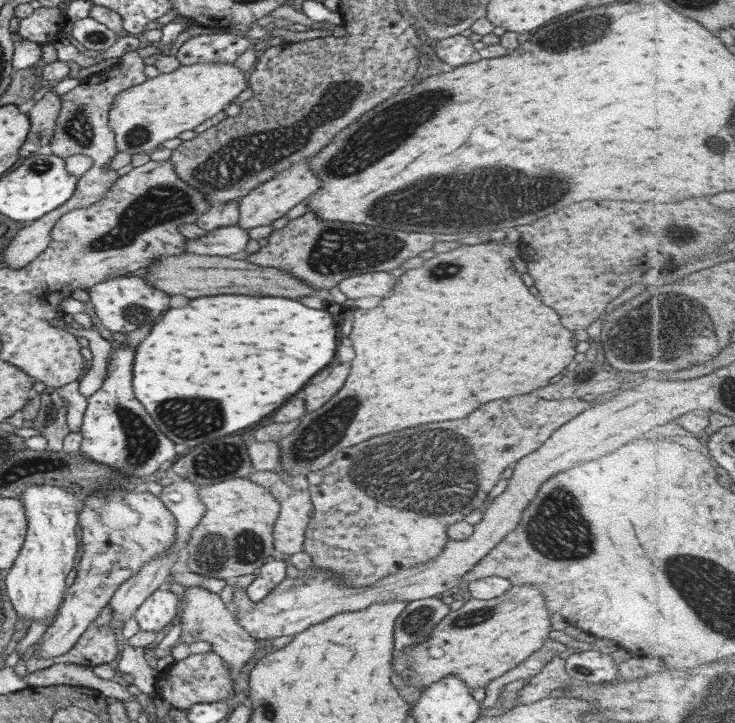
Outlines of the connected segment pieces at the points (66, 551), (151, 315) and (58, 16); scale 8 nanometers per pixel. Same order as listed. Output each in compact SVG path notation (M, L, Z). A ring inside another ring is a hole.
M34 485L28 487L19 498L24 507L27 528L18 556L13 565L6 570L7 576L3 582L5 594L9 598L8 604L11 604L16 616L27 622L47 624L63 602L65 578L73 569L79 550L79 503L72 495L55 486Z
M121 275L107 278L103 282L95 283L86 291L89 301L93 305L94 313L99 318L99 325L111 333L127 334L147 322L157 322L169 304L167 296L163 292L151 288L143 278L137 276Z
M40 7L27 16L19 19L17 34L24 40L37 43L51 43L61 40L62 29L66 25L66 17L58 7Z

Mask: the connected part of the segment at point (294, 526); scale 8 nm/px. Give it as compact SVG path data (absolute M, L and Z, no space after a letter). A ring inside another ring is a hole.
M263 470L253 472L249 480L265 488L279 504L280 509L272 528L275 552L285 557L301 551L303 534L312 510L307 490L289 488L278 475Z

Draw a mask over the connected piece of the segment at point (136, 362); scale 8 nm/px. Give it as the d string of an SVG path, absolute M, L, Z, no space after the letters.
M227 294L225 296L211 296L211 298L209 296L207 298L195 298L195 300L189 300L183 308L167 310L161 316L161 320L151 326L147 336L135 348L135 354L133 354L135 356L133 358L133 392L135 392L135 398L147 410L147 414L153 418L155 426L171 440L171 443L183 444L190 449L195 444L239 432L251 424L257 424L257 420L263 420L267 414L271 414L275 408L279 408L287 398L291 398L297 390L301 390L305 386L305 382L333 358L333 352L335 352L335 324L325 310L305 308L299 302L285 300L285 298L255 298L255 296L227 296Z

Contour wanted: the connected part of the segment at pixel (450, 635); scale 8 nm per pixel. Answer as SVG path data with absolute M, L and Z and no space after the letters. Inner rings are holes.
M512 585L501 596L483 601L470 598L457 610L450 610L423 641L393 654L393 674L423 689L449 674L463 680L469 691L484 687L543 646L549 614L543 594L534 585Z

